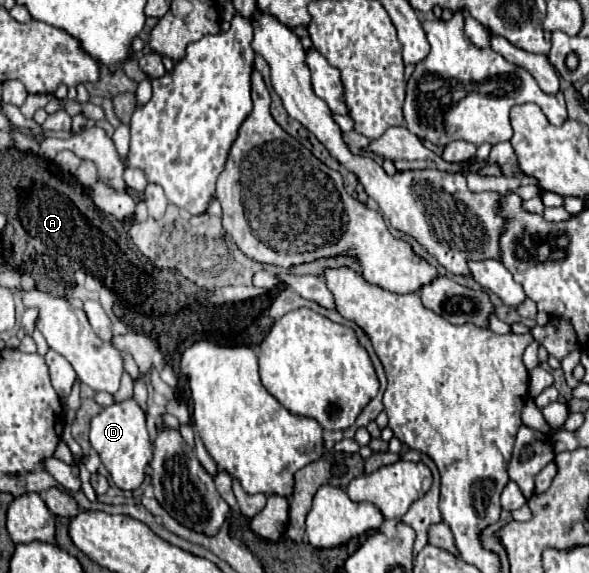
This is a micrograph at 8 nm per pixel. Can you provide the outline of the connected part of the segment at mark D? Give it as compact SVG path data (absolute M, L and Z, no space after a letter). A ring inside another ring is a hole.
M135 397L113 403L95 415L91 419L89 439L119 489L133 491L143 483L145 465L151 461L151 439L145 427L145 411L137 405Z

